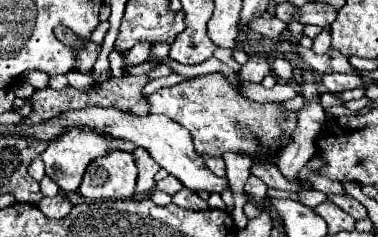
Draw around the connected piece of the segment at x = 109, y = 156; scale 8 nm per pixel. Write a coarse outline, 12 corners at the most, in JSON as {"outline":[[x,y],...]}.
{"outline":[[131,152],[95,158],[79,186],[89,200],[135,194]]}

